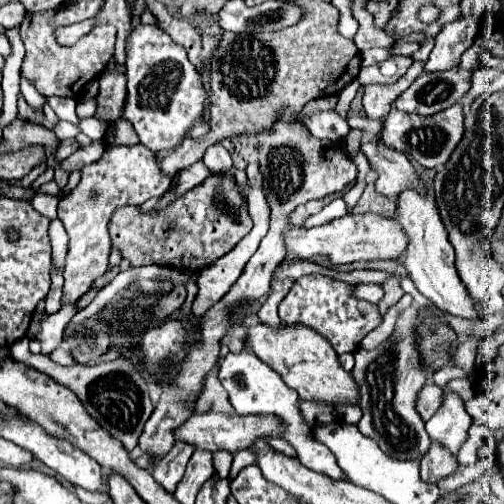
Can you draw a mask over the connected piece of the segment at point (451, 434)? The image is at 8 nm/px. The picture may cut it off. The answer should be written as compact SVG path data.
M449 387L445 389L445 397L441 401L441 409L425 423L431 441L443 443L453 455L457 455L461 443L467 439L467 429L471 427L471 415L465 411L461 397Z

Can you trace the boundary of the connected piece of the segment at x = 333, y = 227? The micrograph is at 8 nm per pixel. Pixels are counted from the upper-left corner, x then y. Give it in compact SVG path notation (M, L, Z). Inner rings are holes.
M377 213L365 215L345 215L331 223L303 229L291 227L285 233L287 253L293 259L309 259L311 255L329 255L331 263L353 263L353 261L371 261L371 259L401 259L405 257L409 239L397 223L395 217L383 217Z

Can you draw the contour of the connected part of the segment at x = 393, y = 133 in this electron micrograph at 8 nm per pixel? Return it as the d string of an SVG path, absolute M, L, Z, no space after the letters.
M461 103L441 111L437 115L431 115L431 117L409 115L409 113L401 113L399 109L391 107L391 111L383 117L383 129L381 129L379 141L391 149L397 149L405 155L411 155L423 167L437 167L449 159L449 155L453 153L453 149L461 141L463 131L465 131L465 127L463 127Z

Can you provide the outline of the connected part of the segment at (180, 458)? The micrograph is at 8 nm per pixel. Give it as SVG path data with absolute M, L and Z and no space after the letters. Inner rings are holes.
M175 441L173 449L161 461L157 461L157 465L153 467L155 481L161 483L169 493L173 493L175 487L177 487L177 483L181 481L181 477L185 473L187 461L193 455L193 451L195 449L191 445Z

